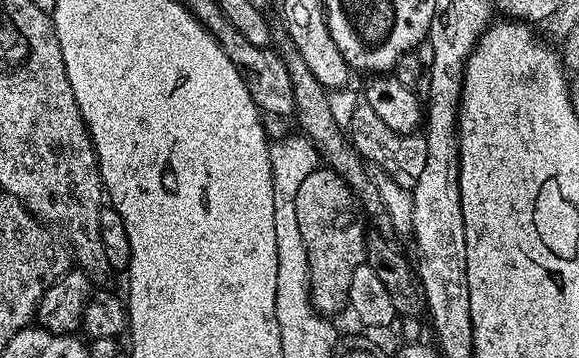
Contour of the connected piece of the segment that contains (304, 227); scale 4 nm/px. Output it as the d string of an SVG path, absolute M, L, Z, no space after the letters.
M313 169L295 195L295 216L299 219L299 231L303 231L303 243L307 247L309 294L313 306L322 315L346 312L351 275L355 275L355 267L366 264L367 232L366 222L348 183L333 169Z

